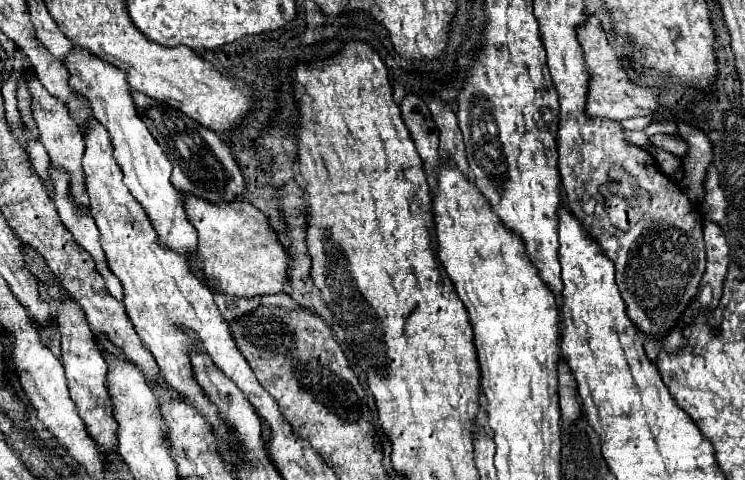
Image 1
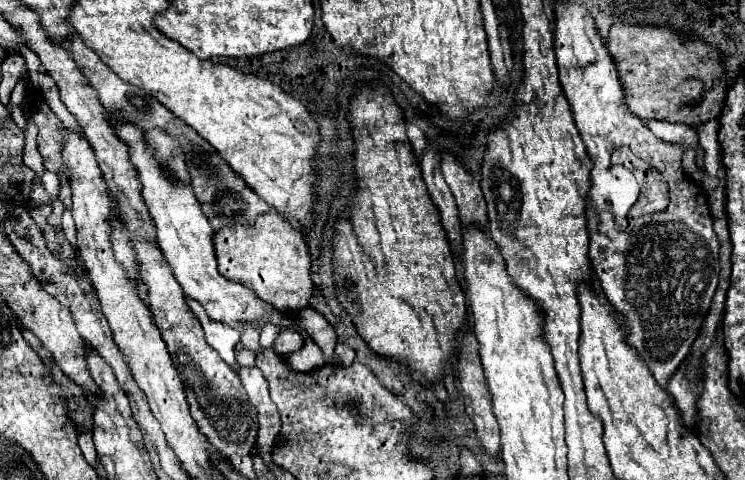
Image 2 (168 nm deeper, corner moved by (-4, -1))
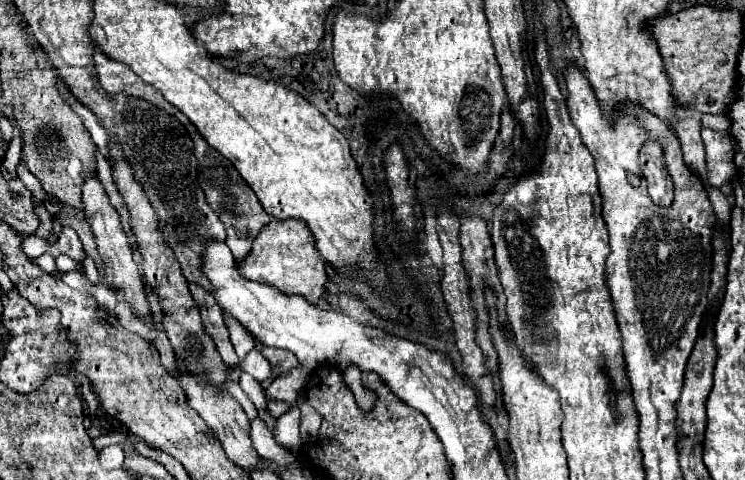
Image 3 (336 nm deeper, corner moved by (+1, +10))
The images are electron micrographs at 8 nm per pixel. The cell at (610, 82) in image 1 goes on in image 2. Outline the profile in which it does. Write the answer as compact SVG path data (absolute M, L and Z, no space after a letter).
M614 22L608 32L608 50L614 58L618 78L624 90L624 104L642 120L668 120L682 124L700 124L718 118L726 98L726 76L720 66L720 56L708 44L680 38L680 34L656 26L630 26Z

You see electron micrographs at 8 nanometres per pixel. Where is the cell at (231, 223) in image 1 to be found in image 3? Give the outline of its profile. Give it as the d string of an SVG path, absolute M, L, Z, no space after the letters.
M285 219L269 223L253 241L253 249L243 263L237 263L241 275L251 281L271 285L283 295L303 295L309 303L317 305L329 281L327 265L317 253L315 237L301 219Z

